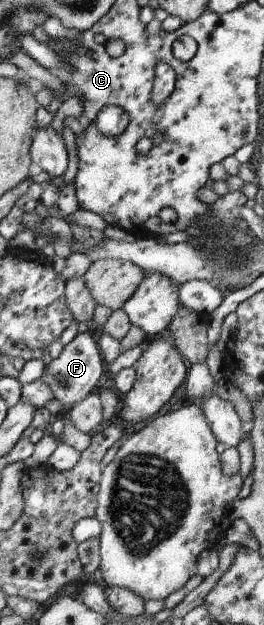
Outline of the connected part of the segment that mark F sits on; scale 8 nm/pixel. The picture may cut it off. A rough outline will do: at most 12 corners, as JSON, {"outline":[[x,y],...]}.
{"outline":[[91,333],[78,334],[44,367],[65,408],[85,399],[103,375]]}

